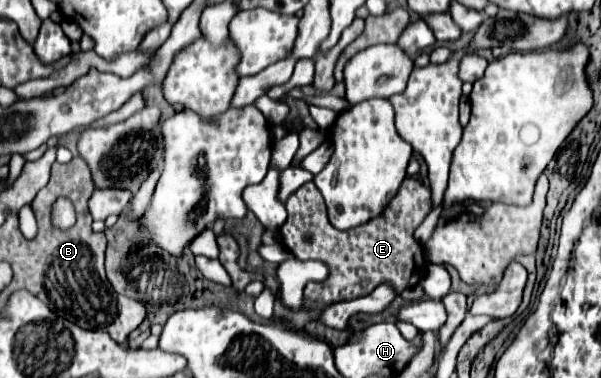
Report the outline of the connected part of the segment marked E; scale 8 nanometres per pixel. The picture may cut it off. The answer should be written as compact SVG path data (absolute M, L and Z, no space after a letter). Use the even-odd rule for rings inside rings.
M407 177L397 195L385 207L385 211L371 219L367 225L359 225L349 231L335 229L327 219L327 209L319 189L309 181L297 189L287 199L287 221L279 229L279 241L293 251L301 261L321 259L329 265L329 279L325 283L307 283L305 297L321 303L351 301L363 295L369 295L377 285L391 283L397 293L403 289L415 287L425 273L425 251L417 243L413 231L423 223L423 219L433 211L431 189L421 181ZM311 233L311 241L305 241L305 235Z

